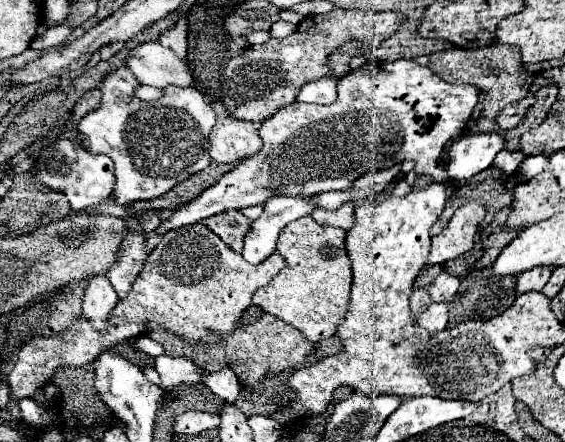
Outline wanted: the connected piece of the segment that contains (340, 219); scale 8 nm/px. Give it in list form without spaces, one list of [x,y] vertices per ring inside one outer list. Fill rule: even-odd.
[[[344,203],[340,209],[336,211],[326,211],[326,209],[316,209],[312,213],[312,217],[320,223],[320,225],[332,225],[332,227],[340,227],[344,231],[352,229],[354,225],[354,203]]]

